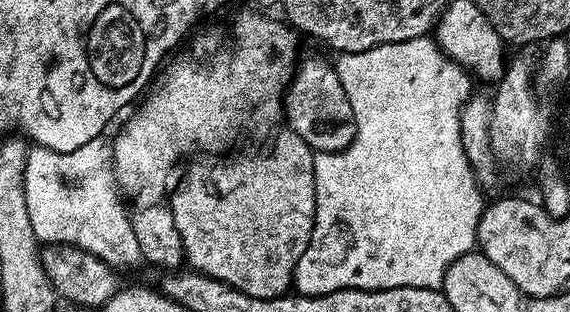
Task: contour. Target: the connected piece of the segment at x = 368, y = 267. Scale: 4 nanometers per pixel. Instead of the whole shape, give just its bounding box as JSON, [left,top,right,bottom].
[292,34,487,296]

